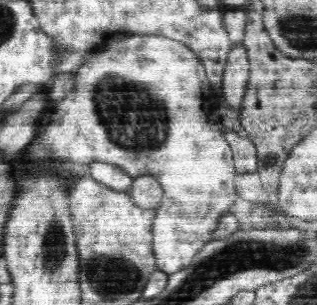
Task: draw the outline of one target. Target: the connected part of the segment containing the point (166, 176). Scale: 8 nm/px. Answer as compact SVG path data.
M132 35L129 39L123 41L109 41L105 51L93 55L83 64L79 65L79 69L74 74L75 83L73 89L68 92L66 97L57 102L55 109L50 113L50 118L42 125L44 130L37 132L34 140L26 146L20 153L24 155L24 161L27 164L38 164L46 161L73 161L74 163L84 163L92 165L96 162L102 162L119 167L125 174L130 177L152 176L156 178L162 188L164 188L164 198L162 198L160 208L156 210L156 218L152 224L152 248L156 254L157 268L167 272L172 272L186 268L192 259L202 250L203 246L213 239L213 232L216 230L220 220L229 213L232 213L232 206L238 202L238 193L235 191L235 179L237 171L233 160L232 149L228 141L225 139L225 130L218 123L218 115L214 109L210 109L210 102L206 100L204 107L204 90L212 92L212 84L209 78L206 78L206 69L202 59L197 52L190 50L189 46L184 45L178 40L168 38L162 35Z

